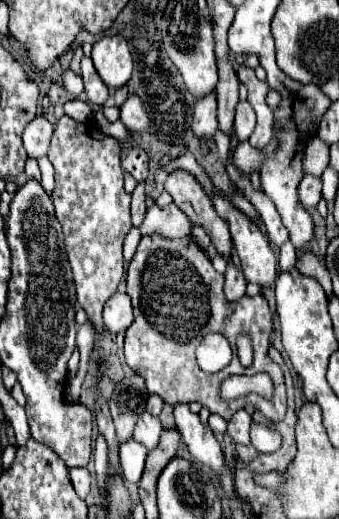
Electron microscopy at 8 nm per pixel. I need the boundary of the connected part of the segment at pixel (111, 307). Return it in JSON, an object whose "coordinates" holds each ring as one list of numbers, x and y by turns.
{"coordinates":[[113,294,103,310,105,328,111,332,125,332,133,322,133,308,127,294]]}

